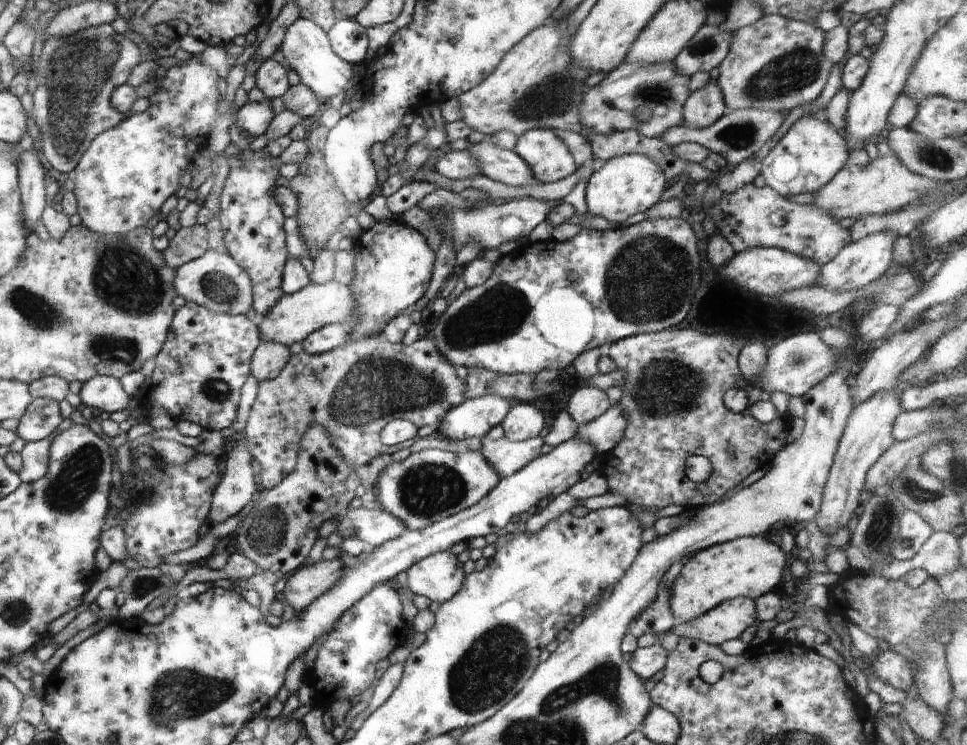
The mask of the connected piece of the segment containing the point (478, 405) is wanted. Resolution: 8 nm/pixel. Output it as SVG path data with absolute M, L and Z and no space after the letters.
M493 394L465 400L449 410L436 431L450 440L461 441L467 438L482 438L492 428L501 424L510 410L505 397Z

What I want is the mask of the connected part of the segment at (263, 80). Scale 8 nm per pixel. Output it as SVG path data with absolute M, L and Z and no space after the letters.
M272 57L267 58L264 62L254 66L256 84L266 98L273 100L280 98L289 89L289 80L287 70Z

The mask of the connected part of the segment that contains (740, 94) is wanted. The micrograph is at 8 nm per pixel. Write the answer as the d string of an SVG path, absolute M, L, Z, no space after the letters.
M762 15L760 20L742 27L732 35L726 58L719 64L717 85L722 91L728 111L736 109L766 109L775 113L794 110L816 100L834 64L824 56L823 30L818 27L782 15Z

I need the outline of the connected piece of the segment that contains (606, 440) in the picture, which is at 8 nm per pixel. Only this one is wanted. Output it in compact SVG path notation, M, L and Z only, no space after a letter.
M615 404L592 422L579 425L575 437L584 439L603 455L623 439L627 424L623 408Z

